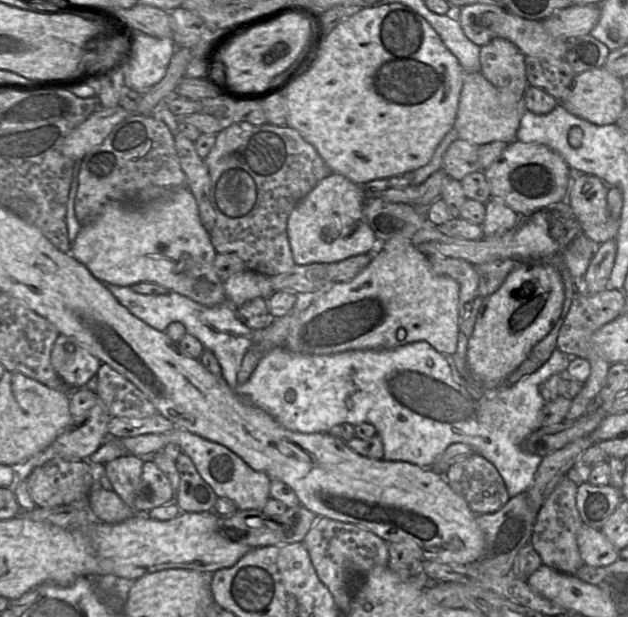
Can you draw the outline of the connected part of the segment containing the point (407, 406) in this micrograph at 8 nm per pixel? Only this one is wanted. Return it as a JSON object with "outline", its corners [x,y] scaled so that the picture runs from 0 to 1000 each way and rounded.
{"outline":[[[664,553],[621,567],[557,567],[525,575],[473,574],[455,567],[449,561],[444,561],[432,566],[419,580],[414,582],[396,614],[385,626],[376,626],[374,635],[379,637],[390,648],[424,666],[443,686],[463,699],[495,703],[508,700],[524,700],[532,690],[543,686],[556,686],[561,690],[568,690],[580,684],[589,686],[596,689],[600,703],[610,715],[610,744],[615,747],[643,747],[662,752],[669,757],[685,759],[691,754],[694,742],[718,720],[744,720],[750,723],[758,734],[769,739],[774,746],[777,746],[788,755],[788,759],[798,770],[804,783],[809,802],[814,807],[830,797],[841,794],[857,760],[857,755],[865,744],[865,741],[858,737],[834,734],[830,728],[831,715],[844,702],[861,694],[860,669],[869,650],[858,637],[857,624],[866,619],[877,608],[900,605],[906,585],[908,579],[885,564],[876,575],[874,582],[849,605],[831,611],[822,621],[814,622],[804,629],[791,629],[788,634],[769,635],[766,632],[755,632],[752,627],[748,627],[747,621],[736,609],[734,613],[742,619],[745,626],[740,627],[729,621],[721,609],[720,598],[712,585],[710,577],[691,566],[678,553]]]}

